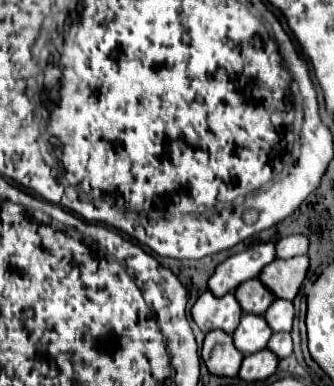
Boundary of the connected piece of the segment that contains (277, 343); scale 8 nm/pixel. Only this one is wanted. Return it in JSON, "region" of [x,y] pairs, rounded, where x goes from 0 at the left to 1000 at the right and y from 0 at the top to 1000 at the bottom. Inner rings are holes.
{"region":[[[817,863],[817,873],[805,878],[799,899],[811,909],[823,909],[835,925],[859,925],[877,909],[877,883],[871,883],[871,863]]]}

